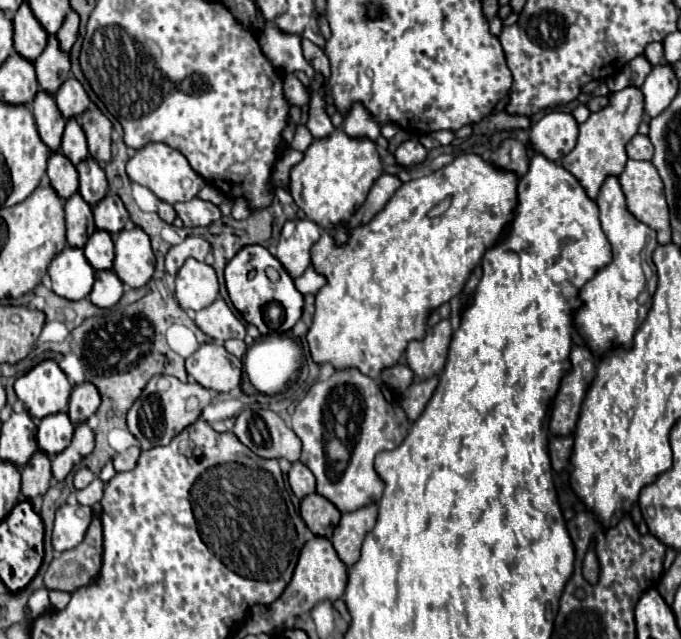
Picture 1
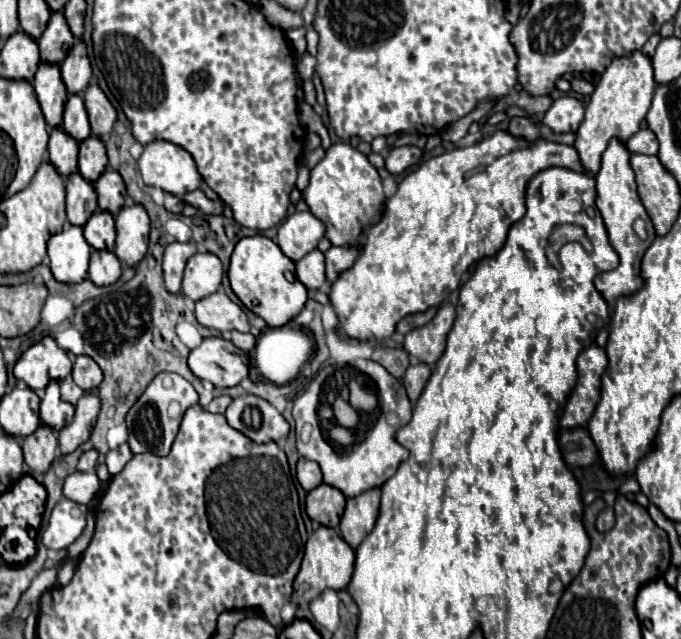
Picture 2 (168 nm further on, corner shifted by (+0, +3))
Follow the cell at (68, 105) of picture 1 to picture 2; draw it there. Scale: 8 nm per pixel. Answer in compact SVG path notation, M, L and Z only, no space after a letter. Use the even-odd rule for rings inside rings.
M83 40L71 46L69 54L61 62L61 74L69 94L75 94L75 92L81 94L87 88L91 80L91 62L89 62L87 46Z

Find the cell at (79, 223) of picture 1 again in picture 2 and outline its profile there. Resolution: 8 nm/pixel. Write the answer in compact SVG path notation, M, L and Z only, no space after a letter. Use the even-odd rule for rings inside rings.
M73 172L65 180L67 184L67 220L83 226L97 210L97 194L93 182L85 180L79 172Z

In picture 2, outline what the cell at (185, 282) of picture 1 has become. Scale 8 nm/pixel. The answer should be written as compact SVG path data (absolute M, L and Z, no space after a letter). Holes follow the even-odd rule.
M193 254L187 260L185 276L183 276L183 294L191 300L201 300L213 294L221 286L223 266L221 260L211 254Z

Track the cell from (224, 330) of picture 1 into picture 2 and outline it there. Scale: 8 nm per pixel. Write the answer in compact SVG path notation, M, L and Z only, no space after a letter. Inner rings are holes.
M223 290L201 298L195 306L195 316L199 324L215 330L239 330L249 332L249 320L245 310L235 304Z

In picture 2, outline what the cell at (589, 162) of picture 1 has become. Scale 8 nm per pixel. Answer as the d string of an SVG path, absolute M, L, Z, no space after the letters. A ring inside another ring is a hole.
M633 50L627 56L615 56L613 62L605 68L599 84L595 86L595 90L589 98L585 120L581 122L581 126L577 130L577 140L575 140L575 148L577 148L579 158L581 158L583 166L587 168L589 176L597 174L601 156L613 136L617 136L621 142L625 142L625 140L629 140L629 136L633 136L639 130L639 124L651 106L655 86L657 84L653 78L651 56L643 54L641 50Z

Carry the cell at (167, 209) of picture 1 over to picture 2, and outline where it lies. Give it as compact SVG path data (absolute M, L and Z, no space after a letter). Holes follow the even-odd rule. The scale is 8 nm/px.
M167 194L165 196L165 208L173 214L181 214L181 210L185 208L185 202L183 202L183 198L179 198L175 194Z

